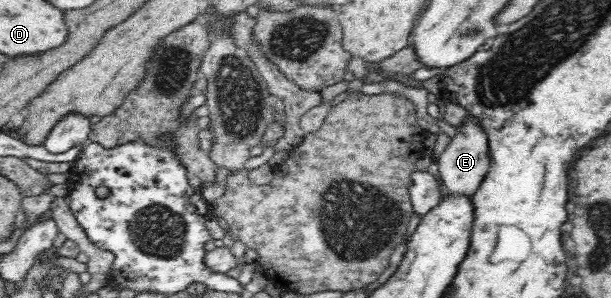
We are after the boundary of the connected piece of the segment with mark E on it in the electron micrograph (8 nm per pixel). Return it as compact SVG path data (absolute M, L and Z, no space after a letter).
M475 117L461 125L457 136L453 138L438 159L441 180L449 192L461 193L461 196L473 196L490 169L488 136Z

